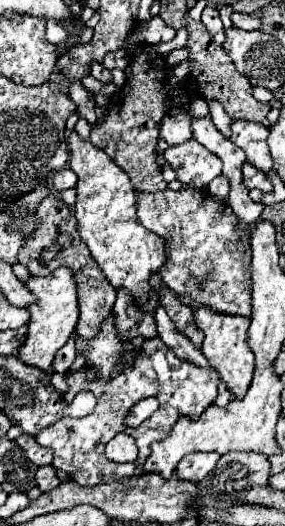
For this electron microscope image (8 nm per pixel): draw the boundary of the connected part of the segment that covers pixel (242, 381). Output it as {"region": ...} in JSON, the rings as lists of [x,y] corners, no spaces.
{"region":[[[197,308],[195,310],[195,322],[197,328],[205,334],[203,340],[203,354],[211,362],[211,366],[217,370],[221,382],[227,386],[227,390],[233,394],[233,398],[243,398],[249,390],[251,378],[253,378],[253,368],[255,368],[255,356],[247,344],[247,328],[249,328],[249,318],[241,316],[225,316],[217,314],[209,308]]]}

